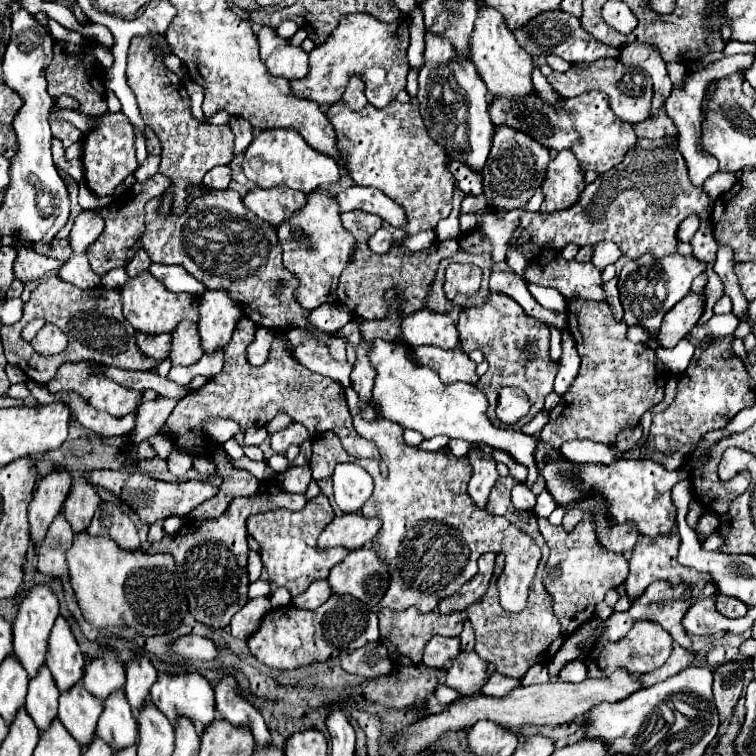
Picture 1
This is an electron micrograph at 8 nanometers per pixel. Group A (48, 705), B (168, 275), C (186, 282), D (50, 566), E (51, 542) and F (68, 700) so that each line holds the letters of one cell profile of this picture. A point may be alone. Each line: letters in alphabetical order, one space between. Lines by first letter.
A
B C
D E
F

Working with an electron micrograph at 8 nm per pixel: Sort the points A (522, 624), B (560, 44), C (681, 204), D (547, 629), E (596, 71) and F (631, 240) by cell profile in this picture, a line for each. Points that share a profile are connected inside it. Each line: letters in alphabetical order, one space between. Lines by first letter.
A D
B
C F
E

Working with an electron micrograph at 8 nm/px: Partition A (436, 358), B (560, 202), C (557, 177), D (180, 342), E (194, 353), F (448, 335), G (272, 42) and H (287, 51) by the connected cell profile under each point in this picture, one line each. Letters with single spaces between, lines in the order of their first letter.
A
B C
D E
F
G H

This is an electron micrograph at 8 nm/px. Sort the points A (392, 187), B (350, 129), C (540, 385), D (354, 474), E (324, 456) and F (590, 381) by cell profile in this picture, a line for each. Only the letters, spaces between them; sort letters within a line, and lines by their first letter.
A B
C
D
E
F

